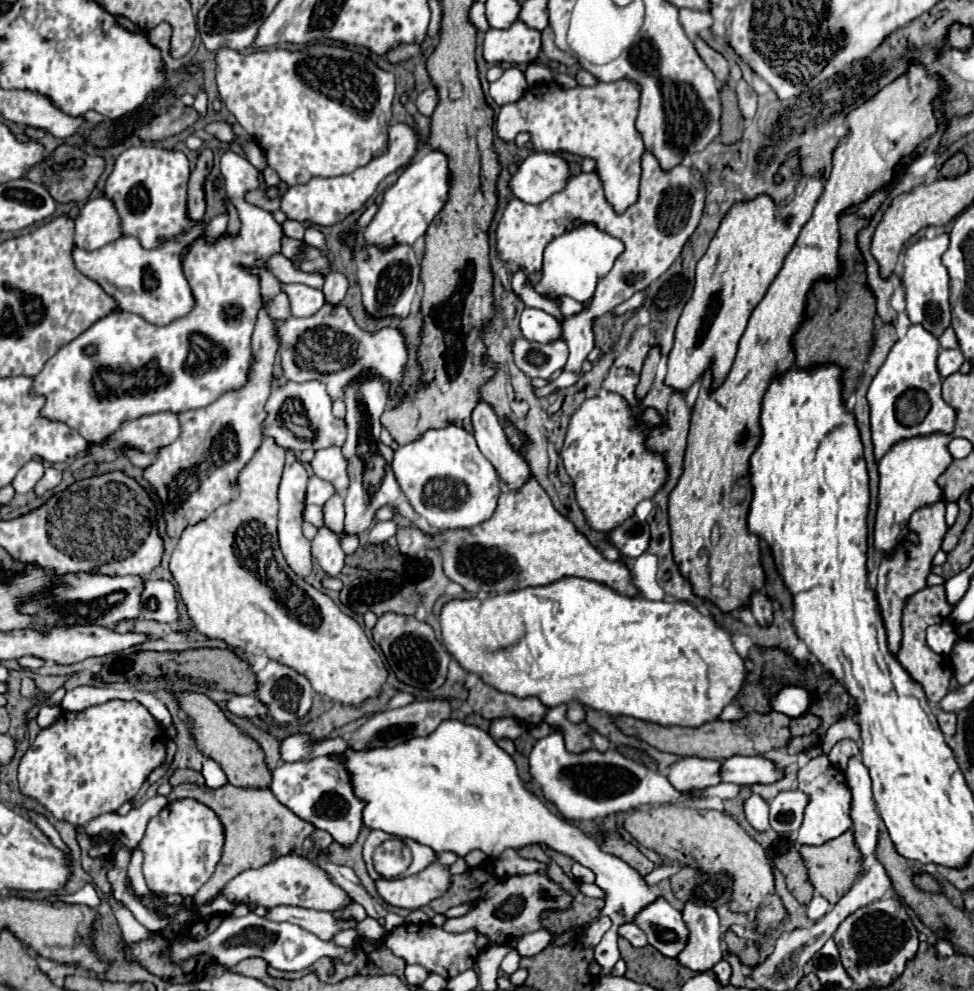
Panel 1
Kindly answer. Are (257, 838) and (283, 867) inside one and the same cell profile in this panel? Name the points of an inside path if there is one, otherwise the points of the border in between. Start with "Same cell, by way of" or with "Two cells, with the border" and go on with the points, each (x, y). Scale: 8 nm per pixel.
Two cells, with the border (222, 894), (226, 884), (236, 878), (238, 874), (242, 874), (242, 872), (249, 869), (267, 866), (280, 858), (280, 856), (301, 852)

